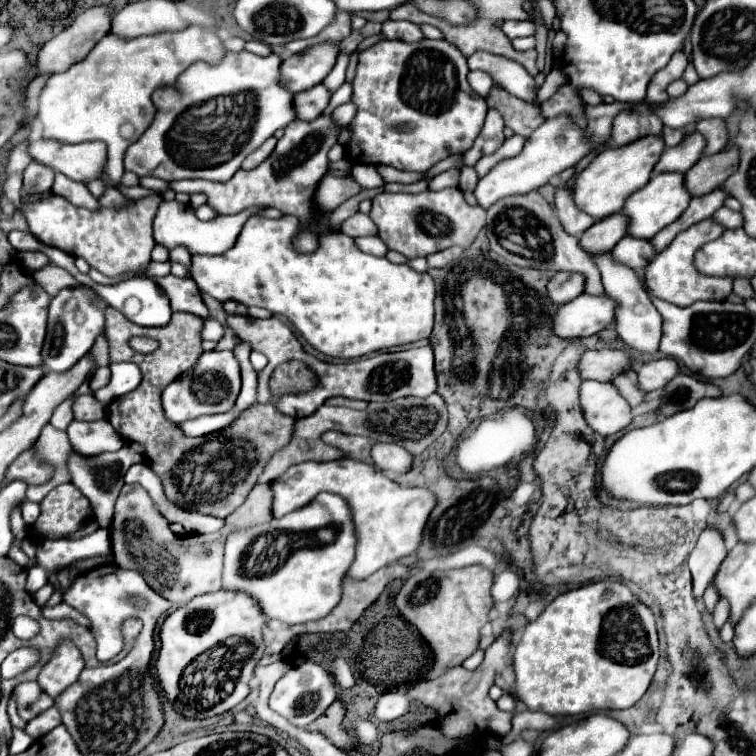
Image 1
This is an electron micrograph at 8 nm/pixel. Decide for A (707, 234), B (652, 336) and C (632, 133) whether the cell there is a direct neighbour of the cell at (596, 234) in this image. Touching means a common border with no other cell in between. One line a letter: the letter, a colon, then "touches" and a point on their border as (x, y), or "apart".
A: apart
B: touches (601, 254)
C: apart

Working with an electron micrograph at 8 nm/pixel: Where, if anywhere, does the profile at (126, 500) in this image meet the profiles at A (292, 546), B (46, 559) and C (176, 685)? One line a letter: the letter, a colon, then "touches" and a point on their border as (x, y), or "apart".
A: touches (222, 561)
B: touches (110, 542)
C: touches (196, 596)

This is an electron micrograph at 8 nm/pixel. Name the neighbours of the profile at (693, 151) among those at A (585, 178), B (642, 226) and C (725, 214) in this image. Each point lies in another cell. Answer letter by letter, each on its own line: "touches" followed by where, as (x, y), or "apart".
A: touches (657, 160)
B: touches (668, 172)
C: apart

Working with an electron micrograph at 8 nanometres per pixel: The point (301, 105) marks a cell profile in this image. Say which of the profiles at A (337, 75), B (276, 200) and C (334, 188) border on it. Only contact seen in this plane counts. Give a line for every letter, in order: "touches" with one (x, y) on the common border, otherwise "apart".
A: touches (326, 87)
B: touches (310, 120)
C: apart

